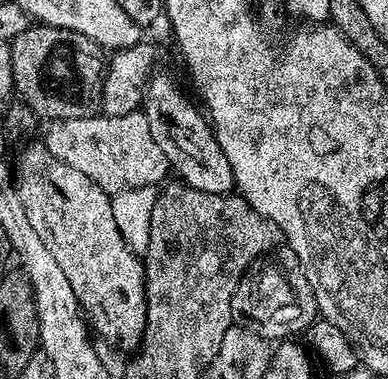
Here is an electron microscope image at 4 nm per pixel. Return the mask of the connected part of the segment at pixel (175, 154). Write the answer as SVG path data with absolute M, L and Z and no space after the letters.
M153 75L144 87L142 111L150 122L150 134L154 134L154 142L162 146L171 171L177 172L180 175L177 177L194 190L206 190L206 194L231 193L234 188L232 167L226 162L226 154L222 154L222 146L216 140L207 115L197 108L168 76Z

